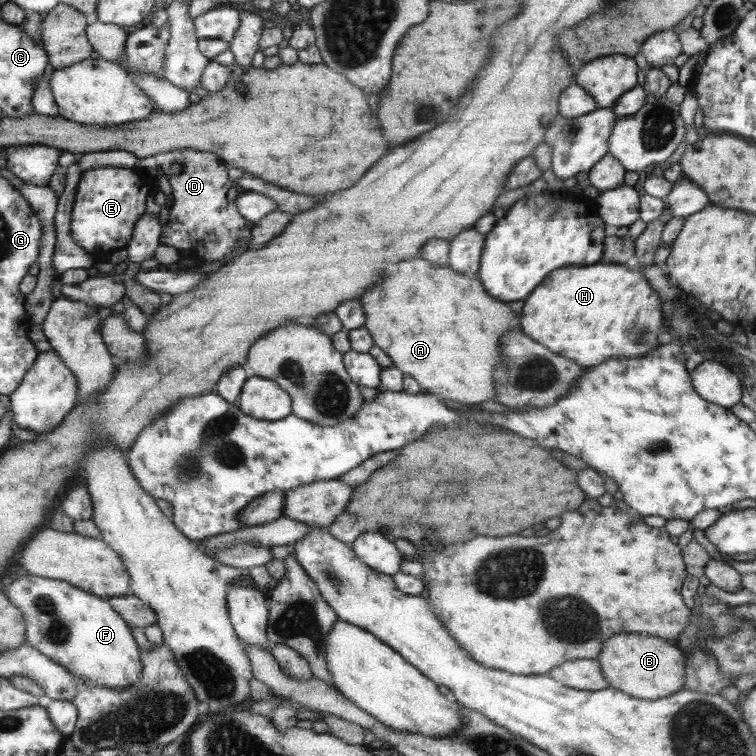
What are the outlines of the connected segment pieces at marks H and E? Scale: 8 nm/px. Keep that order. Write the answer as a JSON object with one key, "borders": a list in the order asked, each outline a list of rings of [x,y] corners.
{"borders":[[[[596,263],[592,266],[568,266],[550,272],[544,280],[524,299],[520,328],[526,336],[534,338],[552,352],[574,360],[580,366],[596,366],[612,358],[636,359],[650,354],[658,344],[658,334],[666,330],[664,326],[665,310],[661,294],[646,280],[644,273],[630,270],[624,264]]],[[[106,166],[91,168],[80,176],[76,186],[71,212],[71,238],[90,253],[115,251],[128,247],[133,237],[137,220],[146,213],[146,198],[157,194],[152,185],[138,186],[142,178],[138,170]]]]}

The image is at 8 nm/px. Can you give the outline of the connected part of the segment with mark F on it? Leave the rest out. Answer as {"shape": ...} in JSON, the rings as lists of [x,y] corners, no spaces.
{"shape":[[[20,576],[3,592],[24,614],[27,644],[51,658],[56,664],[86,683],[124,689],[138,682],[145,668],[130,626],[106,598],[77,588],[62,580],[40,576]]]}

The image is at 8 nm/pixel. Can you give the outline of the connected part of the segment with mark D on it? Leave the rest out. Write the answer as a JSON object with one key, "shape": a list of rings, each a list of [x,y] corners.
{"shape":[[[183,148],[168,152],[160,152],[154,155],[154,160],[158,162],[160,171],[168,177],[172,186],[171,198],[173,200],[167,223],[161,228],[161,244],[174,247],[180,252],[182,257],[194,258],[197,261],[208,260],[218,261],[225,259],[228,255],[238,251],[241,244],[247,244],[252,240],[252,226],[245,216],[238,209],[232,206],[226,198],[228,188],[236,186],[229,176],[229,168],[213,152],[199,151],[193,148]]]}

